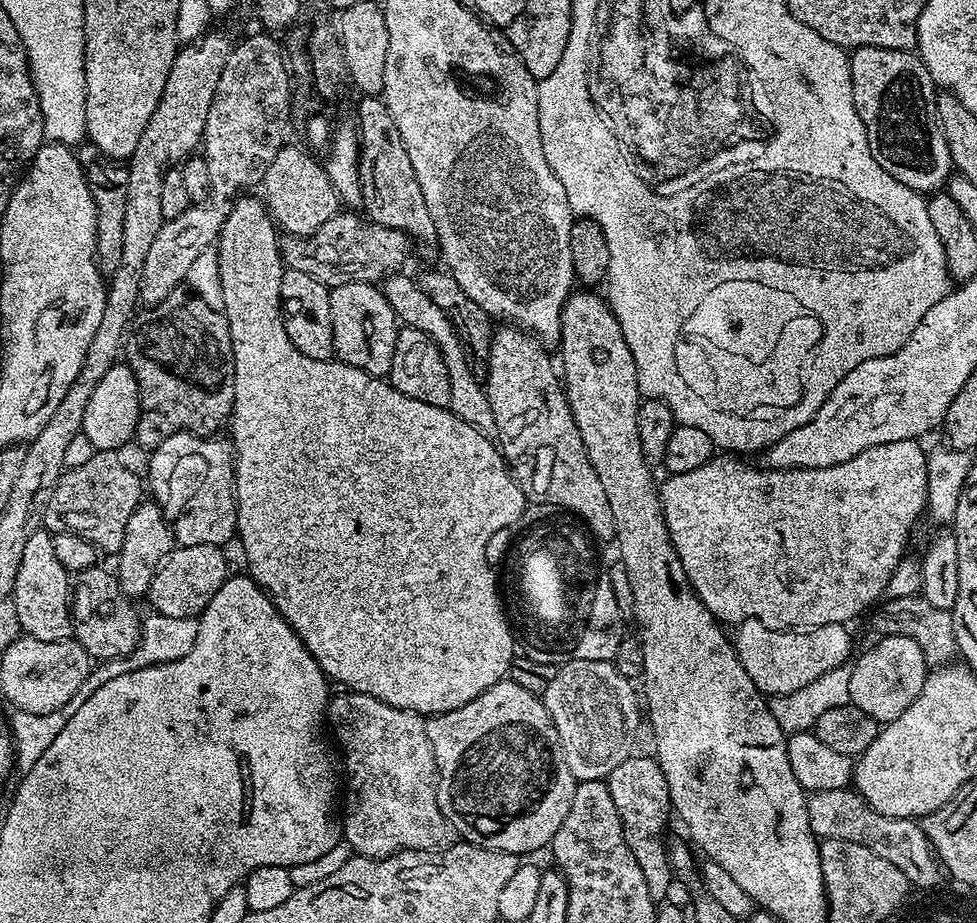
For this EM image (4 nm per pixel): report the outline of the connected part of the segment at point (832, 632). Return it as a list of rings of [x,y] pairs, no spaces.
[[[744,620],[735,629],[734,647],[746,674],[750,674],[754,686],[758,686],[765,697],[785,696],[794,694],[794,690],[802,690],[802,686],[810,686],[810,682],[822,674],[849,663],[852,636],[848,630],[843,624],[831,624],[779,632],[757,620]]]

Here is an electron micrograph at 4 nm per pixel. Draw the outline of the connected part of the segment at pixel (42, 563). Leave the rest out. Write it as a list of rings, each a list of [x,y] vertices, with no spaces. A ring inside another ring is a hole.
[[[47,531],[30,534],[22,550],[22,566],[12,591],[12,601],[18,606],[18,622],[27,635],[42,642],[58,642],[72,636],[72,606],[70,574],[54,555],[54,542]]]

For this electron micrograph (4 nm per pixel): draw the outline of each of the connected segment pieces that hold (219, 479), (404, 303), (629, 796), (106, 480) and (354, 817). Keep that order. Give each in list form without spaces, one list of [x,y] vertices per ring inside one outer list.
[[[179,432],[170,438],[166,438],[166,442],[162,442],[159,446],[151,449],[148,460],[148,480],[146,476],[146,484],[152,487],[151,499],[156,503],[164,516],[174,525],[176,533],[176,543],[181,548],[186,546],[202,546],[203,544],[215,544],[217,546],[227,545],[228,539],[233,539],[236,536],[236,461],[234,459],[234,449],[227,439],[216,440],[215,435],[210,436],[195,436],[192,432]]]
[[[393,274],[383,281],[382,291],[385,298],[390,302],[397,320],[406,328],[422,330],[438,346],[442,354],[442,362],[446,362],[446,374],[450,374],[450,402],[448,411],[453,412],[462,422],[468,422],[470,426],[477,428],[479,432],[492,434],[496,431],[494,414],[490,410],[488,394],[483,383],[478,381],[477,373],[472,371],[472,365],[469,364],[464,348],[460,345],[460,339],[456,333],[456,328],[450,322],[450,318],[424,291],[420,289],[419,283],[404,274]]]
[[[634,754],[626,758],[626,762],[610,770],[606,783],[610,790],[610,798],[614,798],[614,807],[618,809],[626,846],[630,846],[634,862],[638,862],[642,878],[646,878],[646,890],[650,890],[650,898],[657,902],[667,901],[668,891],[672,888],[672,882],[674,883],[674,875],[671,862],[668,861],[666,841],[664,842],[664,823],[668,820],[668,812],[670,816],[673,811],[670,790],[666,786],[666,774],[662,774],[655,755]]]
[[[97,452],[94,458],[90,458],[90,462],[86,462],[86,466],[78,466],[77,468],[65,471],[61,476],[56,489],[52,491],[52,497],[48,500],[48,507],[44,509],[44,522],[43,527],[49,533],[55,534],[58,532],[72,532],[78,538],[84,538],[86,542],[90,542],[101,553],[112,552],[111,554],[119,553],[122,542],[126,538],[126,524],[130,522],[130,516],[134,514],[137,506],[142,503],[142,496],[140,496],[140,484],[142,488],[142,480],[135,476],[122,461],[119,460],[119,455],[116,452]]]
[[[348,690],[343,694],[345,696],[333,695],[329,699],[326,713],[327,727],[330,729],[331,735],[332,732],[336,735],[336,744],[340,747],[341,754],[344,755],[344,764],[342,760],[343,775],[344,772],[348,775],[348,784],[346,780],[346,787],[342,792],[343,843],[347,844],[355,855],[369,856],[372,860],[381,860],[384,856],[393,856],[396,852],[434,852],[448,847],[449,844],[453,843],[454,833],[450,825],[448,825],[448,820],[438,806],[438,798],[436,797],[436,763],[434,762],[434,750],[430,746],[430,738],[426,738],[425,717],[421,716],[419,712],[395,708],[378,698],[367,696],[361,692]]]

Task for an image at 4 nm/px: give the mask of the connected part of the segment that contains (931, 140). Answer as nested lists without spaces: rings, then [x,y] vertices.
[[[862,46],[851,53],[848,65],[854,106],[862,126],[866,126],[874,162],[910,190],[921,194],[941,191],[954,172],[952,155],[936,113],[938,89],[919,55],[915,51]]]

